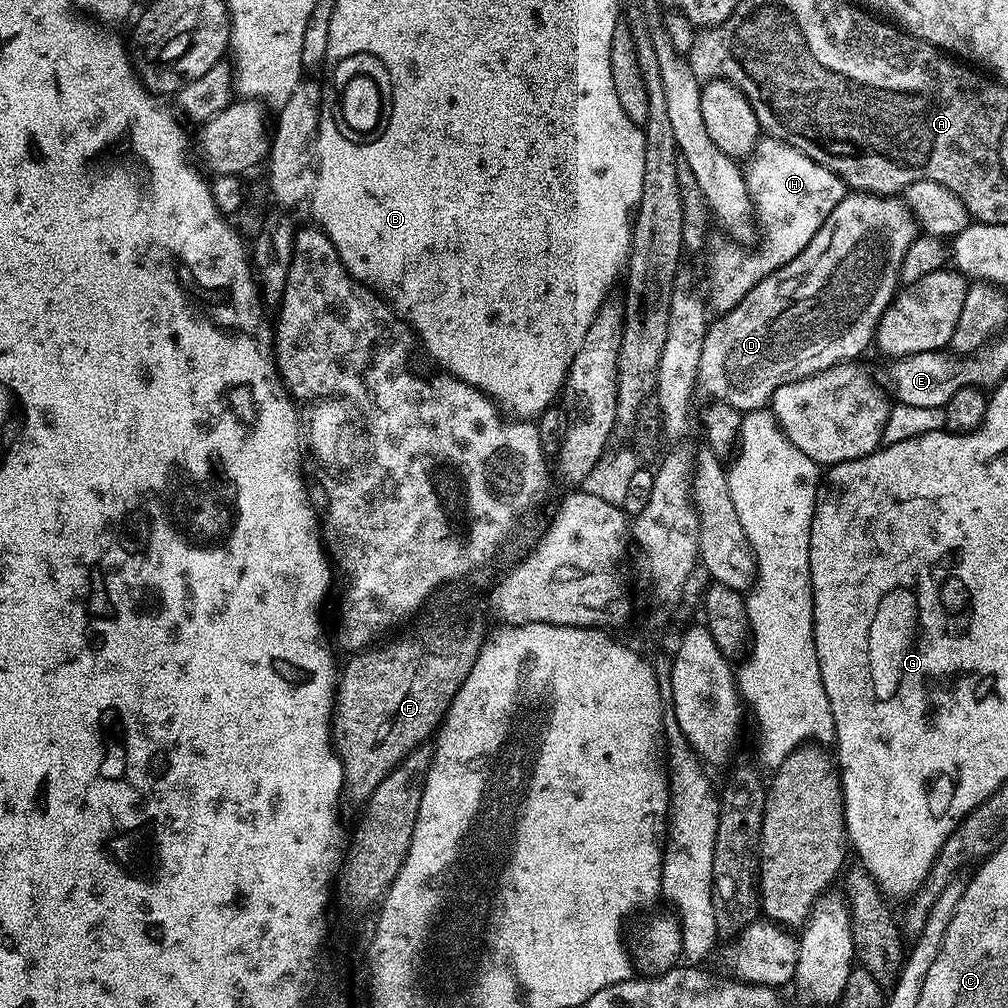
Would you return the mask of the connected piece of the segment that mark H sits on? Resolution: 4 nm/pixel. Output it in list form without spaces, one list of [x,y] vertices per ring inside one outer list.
[[[765,135],[756,141],[755,147],[743,165],[744,182],[748,187],[748,197],[751,200],[751,211],[756,212],[756,220],[760,223],[760,232],[764,237],[760,240],[756,252],[744,252],[737,262],[728,253],[724,240],[713,235],[706,248],[708,256],[708,292],[706,300],[711,311],[723,314],[734,310],[742,298],[762,278],[766,278],[774,270],[786,266],[818,234],[818,226],[826,222],[830,210],[842,202],[846,194],[846,185],[836,177],[826,166],[814,162],[814,158],[806,158],[794,146],[784,140],[775,140],[773,136]]]

